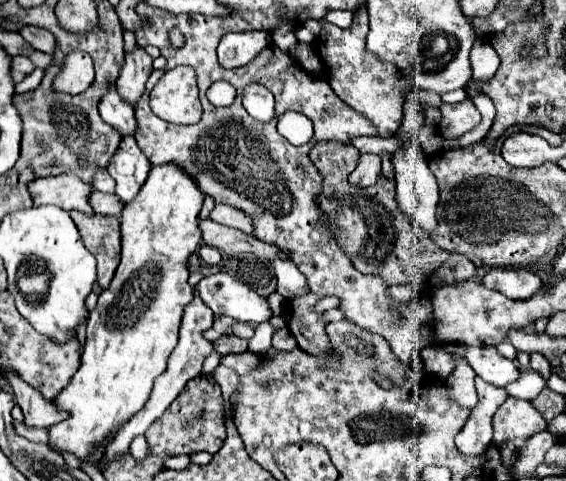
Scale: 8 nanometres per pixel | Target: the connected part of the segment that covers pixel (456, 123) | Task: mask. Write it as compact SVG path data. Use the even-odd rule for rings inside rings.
M470 98L458 104L442 104L440 112L442 112L442 122L438 130L442 138L460 138L480 122L480 112L476 110Z

